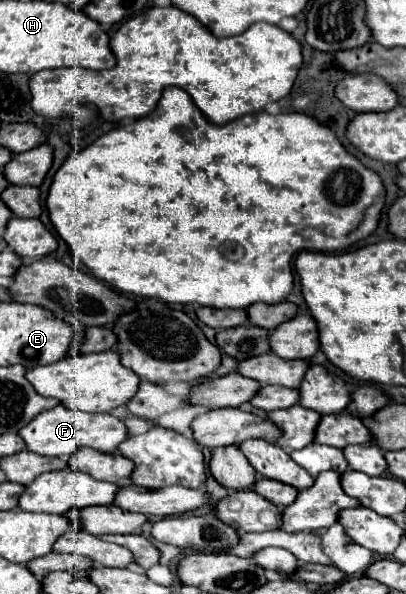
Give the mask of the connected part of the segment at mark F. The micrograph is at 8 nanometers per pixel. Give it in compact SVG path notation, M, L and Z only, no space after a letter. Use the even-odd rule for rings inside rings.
M56 405L48 411L36 415L28 425L24 425L18 435L24 439L26 449L46 457L64 457L74 455L80 447L92 447L102 453L114 453L120 441L126 439L126 425L122 419L108 413L80 413L66 409L64 405Z

